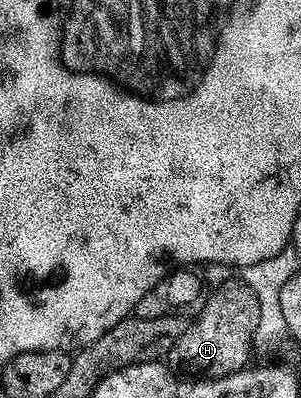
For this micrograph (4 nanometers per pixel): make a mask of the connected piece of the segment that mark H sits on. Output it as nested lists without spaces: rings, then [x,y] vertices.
[[[242,277],[225,279],[221,287],[213,288],[205,296],[201,311],[193,316],[180,341],[172,345],[168,356],[169,366],[175,372],[183,371],[190,375],[186,377],[207,379],[243,370],[251,362],[250,350],[258,335],[261,316],[262,302],[256,297],[252,285],[248,285]]]

